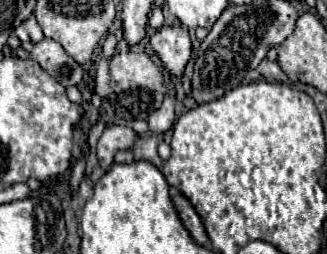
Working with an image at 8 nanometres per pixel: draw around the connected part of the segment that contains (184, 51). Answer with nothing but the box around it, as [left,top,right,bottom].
[151,27,191,75]

